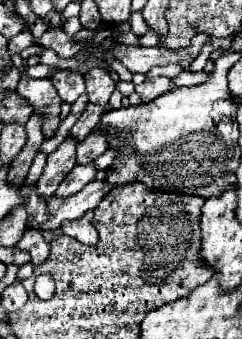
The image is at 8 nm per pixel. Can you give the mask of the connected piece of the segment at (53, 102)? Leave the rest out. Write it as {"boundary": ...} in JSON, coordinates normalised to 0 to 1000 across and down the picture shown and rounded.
{"boundary":[[[91,221],[66,274],[107,292],[140,333],[182,345],[174,357],[174,392],[190,410],[231,398],[231,381],[248,369],[248,292],[231,280],[231,263],[207,233],[132,233],[116,221]]]}

